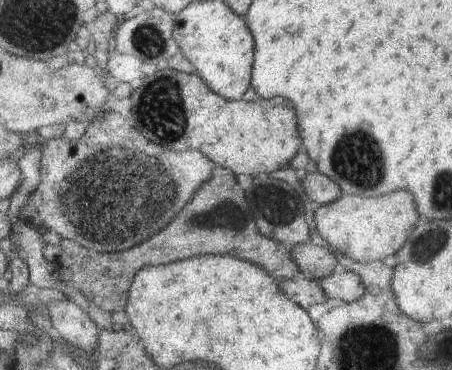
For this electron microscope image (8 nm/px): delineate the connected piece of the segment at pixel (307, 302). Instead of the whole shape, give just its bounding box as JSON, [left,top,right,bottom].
[280,276,329,310]

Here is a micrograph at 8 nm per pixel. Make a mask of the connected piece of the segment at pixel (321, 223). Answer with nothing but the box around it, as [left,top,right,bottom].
[314,192,421,262]

